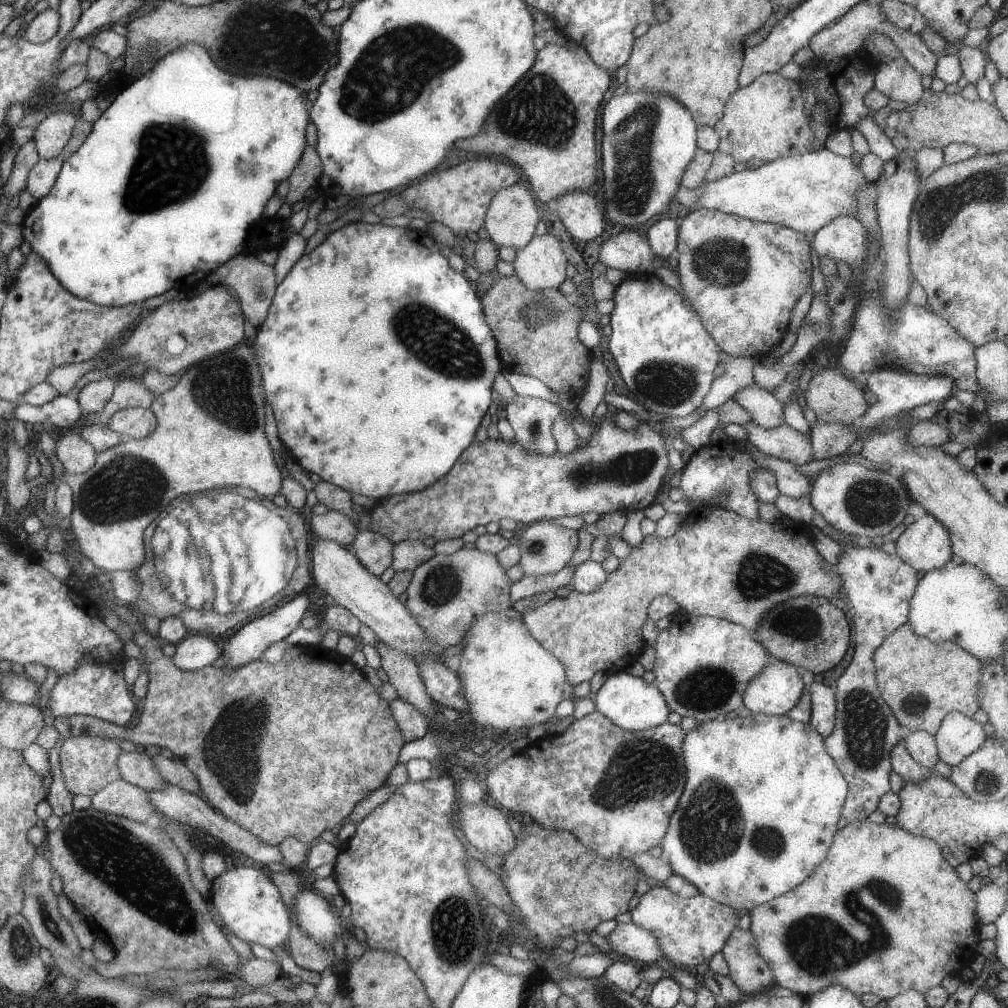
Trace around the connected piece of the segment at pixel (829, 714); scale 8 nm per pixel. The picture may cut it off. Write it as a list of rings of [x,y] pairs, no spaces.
[[[819,681],[809,686],[812,707],[809,723],[825,738],[833,734],[836,726],[837,690]]]

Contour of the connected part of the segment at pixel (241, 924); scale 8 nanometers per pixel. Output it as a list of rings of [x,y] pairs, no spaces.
[[[262,865],[241,866],[224,871],[212,881],[209,905],[220,927],[248,944],[260,944],[270,950],[283,945],[291,927],[288,909],[271,874]]]

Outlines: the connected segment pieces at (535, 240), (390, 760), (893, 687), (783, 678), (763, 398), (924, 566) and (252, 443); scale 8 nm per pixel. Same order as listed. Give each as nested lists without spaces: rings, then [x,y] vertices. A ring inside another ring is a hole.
[[[551,233],[534,235],[524,248],[517,249],[512,266],[530,291],[556,288],[566,278],[566,256]]]
[[[100,596],[95,597],[94,600],[101,607],[108,608],[112,614],[115,614],[124,623],[127,623],[134,631],[133,641],[142,648],[142,654],[144,654],[146,668],[148,669],[149,684],[148,690],[145,696],[142,716],[140,716],[140,722],[134,726],[134,728],[121,727],[114,722],[102,721],[94,716],[84,714],[76,714],[76,716],[60,716],[55,718],[56,728],[58,732],[62,732],[63,736],[68,738],[90,735],[101,736],[109,739],[117,740],[130,740],[134,744],[149,746],[153,750],[158,748],[168,748],[170,752],[173,752],[174,757],[182,760],[182,762],[195,774],[197,780],[202,788],[202,794],[206,796],[206,801],[213,806],[216,811],[219,811],[224,817],[232,820],[234,824],[250,830],[262,842],[270,844],[270,846],[278,846],[282,843],[282,840],[288,838],[294,838],[300,840],[302,844],[310,844],[314,838],[318,838],[324,830],[334,830],[336,824],[340,825],[340,822],[354,810],[354,806],[366,798],[372,790],[380,788],[384,785],[384,780],[390,776],[392,768],[394,768],[400,759],[400,750],[402,750],[402,744],[404,744],[404,736],[400,734],[399,724],[396,724],[396,719],[392,718],[392,712],[388,708],[388,702],[384,698],[380,698],[380,694],[376,692],[374,688],[374,698],[372,696],[372,686],[370,682],[364,678],[364,674],[350,662],[349,658],[342,656],[338,651],[324,650],[319,646],[287,646],[286,643],[282,643],[285,647],[284,656],[282,660],[278,660],[275,664],[268,663],[263,658],[248,662],[240,668],[234,668],[234,670],[224,670],[222,666],[206,665],[195,671],[180,670],[174,662],[172,657],[168,658],[166,654],[162,652],[162,646],[160,640],[149,633],[141,621],[139,615],[137,615],[131,607],[123,603],[108,602],[102,599]]]
[[[910,623],[901,624],[876,652],[877,682],[881,686],[884,699],[897,715],[901,726],[910,731],[925,730],[935,735],[941,728],[941,723],[949,712],[958,711],[972,717],[980,708],[978,706],[978,686],[982,676],[982,664],[973,653],[966,652],[961,646],[952,641],[934,642],[921,637],[913,630]]]
[[[778,661],[774,664],[766,664],[758,676],[750,680],[748,687],[742,696],[743,707],[749,708],[752,713],[762,713],[765,715],[786,715],[801,700],[807,684],[804,684],[798,667],[790,664],[789,661]]]
[[[758,385],[740,388],[732,398],[751,414],[756,426],[774,430],[785,424],[782,402]]]
[[[928,513],[908,525],[895,545],[902,562],[924,573],[944,568],[953,554],[949,529]]]
[[[246,344],[238,345],[238,348],[231,349],[230,352],[223,352],[220,356],[211,356],[208,360],[202,360],[202,364],[194,364],[180,376],[174,388],[162,392],[155,397],[151,408],[157,415],[157,430],[145,439],[125,439],[118,446],[98,454],[96,466],[86,470],[84,474],[74,474],[65,472],[62,478],[63,483],[68,483],[74,487],[75,492],[75,511],[71,516],[71,526],[75,531],[77,540],[81,546],[82,553],[95,563],[95,566],[105,568],[108,572],[132,571],[142,566],[145,561],[145,530],[162,511],[168,506],[170,500],[177,496],[192,496],[198,493],[213,492],[220,490],[222,487],[244,487],[252,489],[260,496],[272,499],[279,494],[282,487],[282,476],[278,466],[274,464],[274,454],[270,450],[270,444],[264,434],[264,424],[266,424],[266,400],[262,394],[262,376],[260,368],[256,362],[255,352],[252,352],[251,346]]]

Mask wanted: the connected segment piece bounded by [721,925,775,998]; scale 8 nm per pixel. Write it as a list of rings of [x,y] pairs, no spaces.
[[[736,926],[721,950],[729,966],[730,980],[746,995],[762,995],[774,983],[770,964],[758,952],[757,940],[751,929]]]

